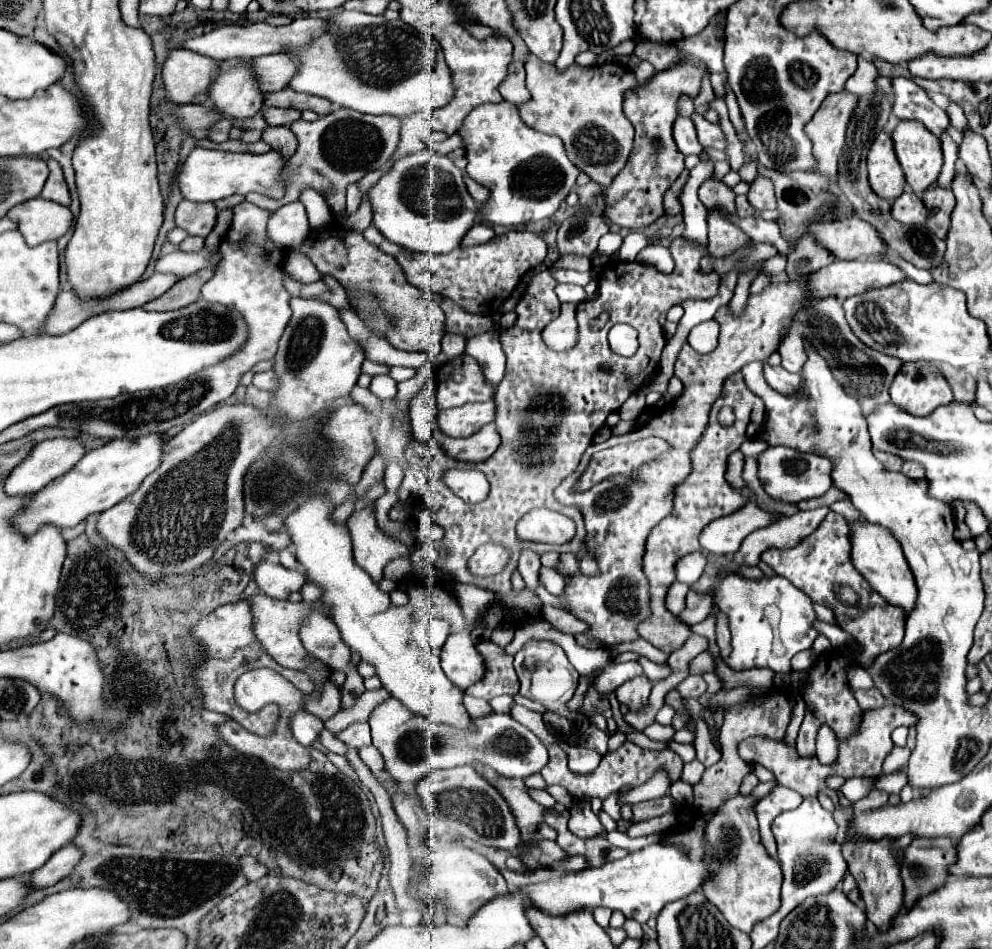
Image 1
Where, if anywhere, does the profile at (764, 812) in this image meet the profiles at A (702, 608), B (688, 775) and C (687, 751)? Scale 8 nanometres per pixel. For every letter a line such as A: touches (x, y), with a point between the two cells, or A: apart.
A: apart
B: apart
C: apart

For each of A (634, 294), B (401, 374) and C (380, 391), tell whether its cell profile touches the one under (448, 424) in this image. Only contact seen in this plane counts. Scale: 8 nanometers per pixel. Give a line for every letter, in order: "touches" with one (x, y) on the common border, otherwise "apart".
A: touches (495, 409)
B: apart
C: apart

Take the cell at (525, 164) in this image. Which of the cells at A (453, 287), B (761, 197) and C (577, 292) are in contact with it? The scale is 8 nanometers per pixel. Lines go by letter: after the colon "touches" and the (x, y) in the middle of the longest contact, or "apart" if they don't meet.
A: touches (513, 228)
B: apart
C: apart

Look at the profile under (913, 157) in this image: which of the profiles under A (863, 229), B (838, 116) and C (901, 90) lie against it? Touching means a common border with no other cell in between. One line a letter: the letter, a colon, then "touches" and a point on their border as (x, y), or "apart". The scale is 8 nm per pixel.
A: apart
B: apart
C: touches (923, 126)

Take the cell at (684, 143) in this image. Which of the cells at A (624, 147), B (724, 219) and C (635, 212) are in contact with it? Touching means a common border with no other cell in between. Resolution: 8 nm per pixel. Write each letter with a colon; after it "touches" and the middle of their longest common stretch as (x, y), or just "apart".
A: apart
B: apart
C: touches (673, 138)

